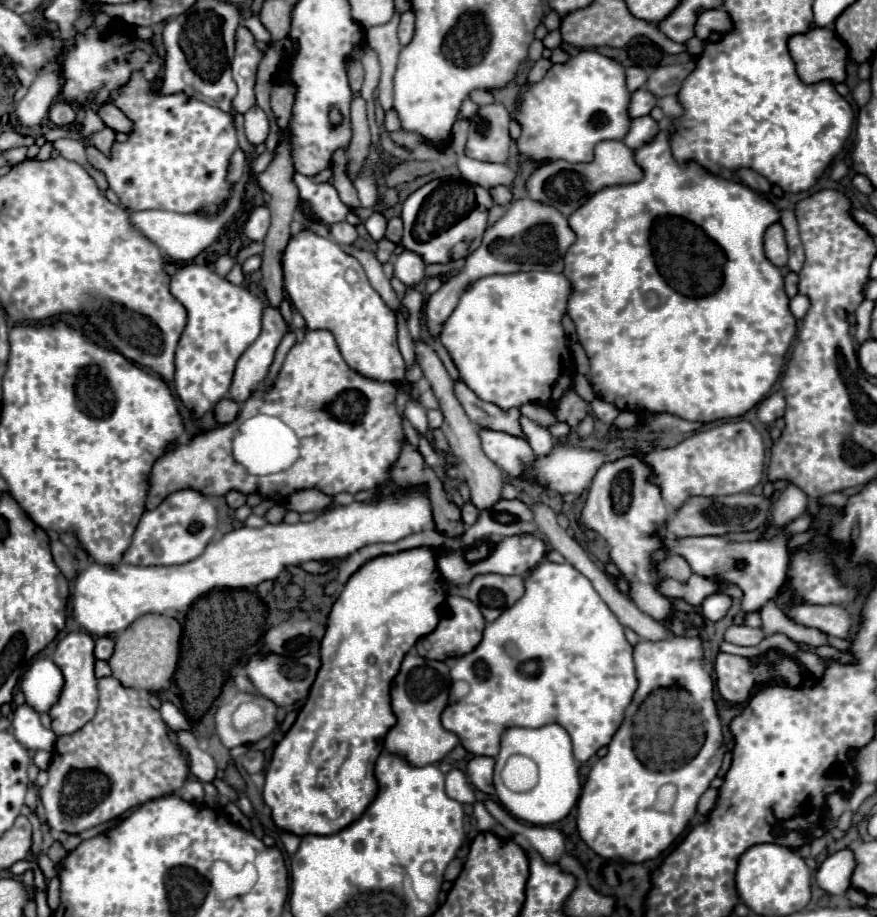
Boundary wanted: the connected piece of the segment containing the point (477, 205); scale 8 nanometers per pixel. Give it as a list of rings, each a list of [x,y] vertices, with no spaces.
[[[436,178],[404,200],[400,214],[404,232],[400,244],[404,250],[418,254],[426,264],[448,264],[466,258],[482,242],[486,216],[492,204],[490,192],[478,184],[462,178]]]

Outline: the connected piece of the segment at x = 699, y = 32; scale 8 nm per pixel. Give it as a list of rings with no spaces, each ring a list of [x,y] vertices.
[[[708,10],[698,16],[696,22],[696,36],[708,40],[708,34],[728,34],[732,32],[732,20],[726,10]]]

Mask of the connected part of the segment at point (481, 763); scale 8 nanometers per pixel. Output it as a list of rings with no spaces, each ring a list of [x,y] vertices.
[[[474,756],[468,762],[468,778],[470,782],[484,794],[492,796],[494,786],[492,786],[492,770],[494,770],[494,760],[486,756]]]

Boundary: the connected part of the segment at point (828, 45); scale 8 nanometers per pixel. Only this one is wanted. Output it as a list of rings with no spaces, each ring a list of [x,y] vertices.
[[[812,28],[804,34],[790,36],[788,52],[790,52],[790,56],[796,64],[796,72],[804,84],[816,84],[822,80],[840,84],[846,78],[846,50],[842,50],[842,42],[834,42],[834,38],[830,38],[828,28]]]

